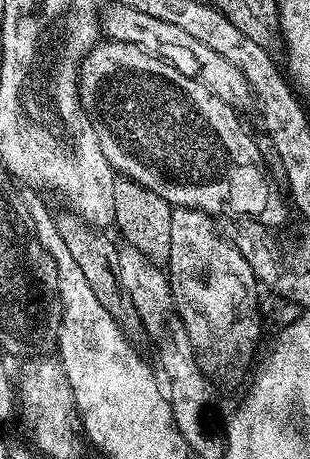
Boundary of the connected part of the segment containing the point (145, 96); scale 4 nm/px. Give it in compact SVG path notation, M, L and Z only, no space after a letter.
M102 39L94 46L92 52L82 60L82 65L78 69L78 94L82 99L84 111L90 117L92 127L96 131L96 139L100 139L100 151L104 151L104 159L108 159L115 174L121 175L125 180L140 183L140 187L148 187L148 191L156 191L156 195L160 195L160 199L164 199L171 207L199 209L205 213L217 215L219 218L221 218L220 216L248 217L246 219L258 222L270 231L274 231L277 225L285 223L286 207L288 209L287 198L284 196L283 190L281 189L281 193L277 183L270 178L270 173L266 170L265 163L262 162L262 153L258 150L257 143L250 138L249 131L242 126L241 119L234 114L237 112L231 105L224 103L224 99L217 97L208 86L200 83L196 78L176 71L176 67L172 67L170 62L163 61L161 57L144 51L139 45Z

